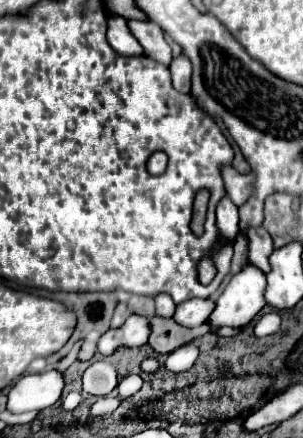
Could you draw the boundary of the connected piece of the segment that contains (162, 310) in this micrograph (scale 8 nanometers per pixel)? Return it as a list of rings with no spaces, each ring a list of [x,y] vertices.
[[[157,294],[155,296],[155,312],[159,316],[165,316],[165,318],[171,318],[173,316],[175,302],[169,298],[169,294]]]

